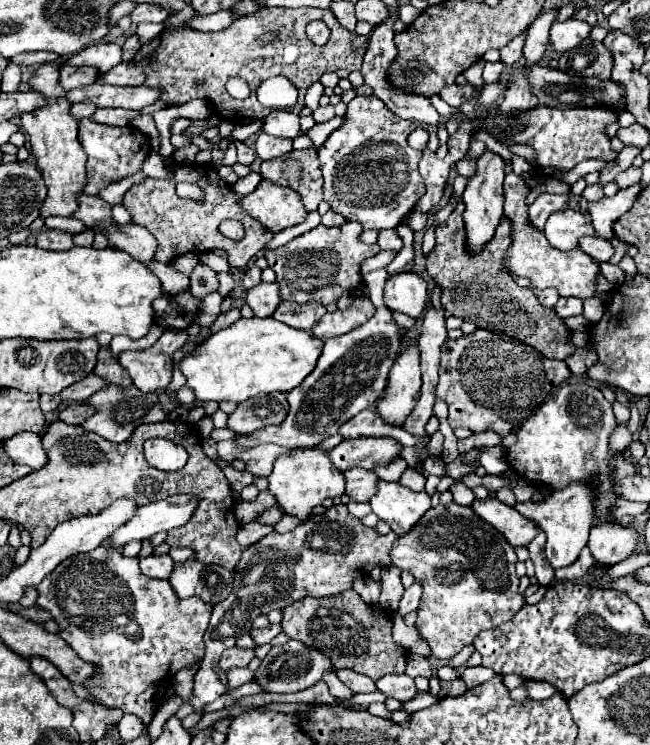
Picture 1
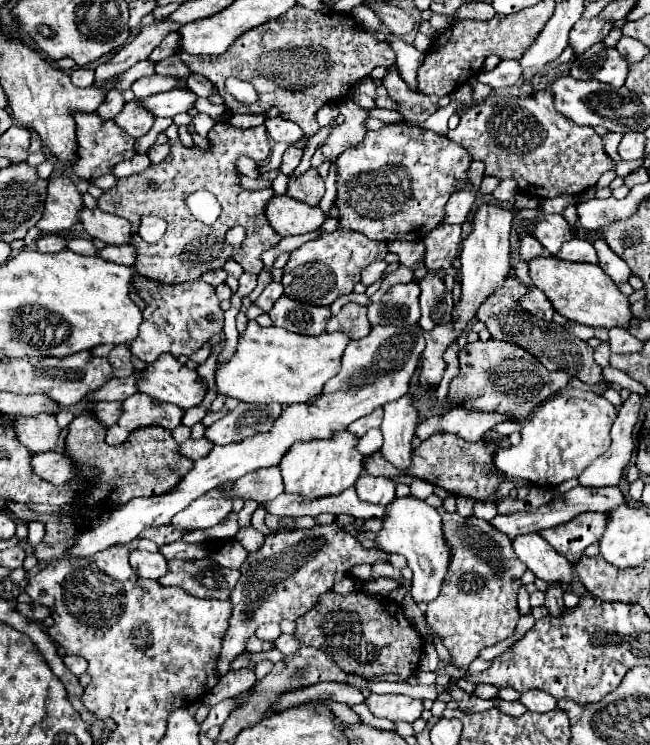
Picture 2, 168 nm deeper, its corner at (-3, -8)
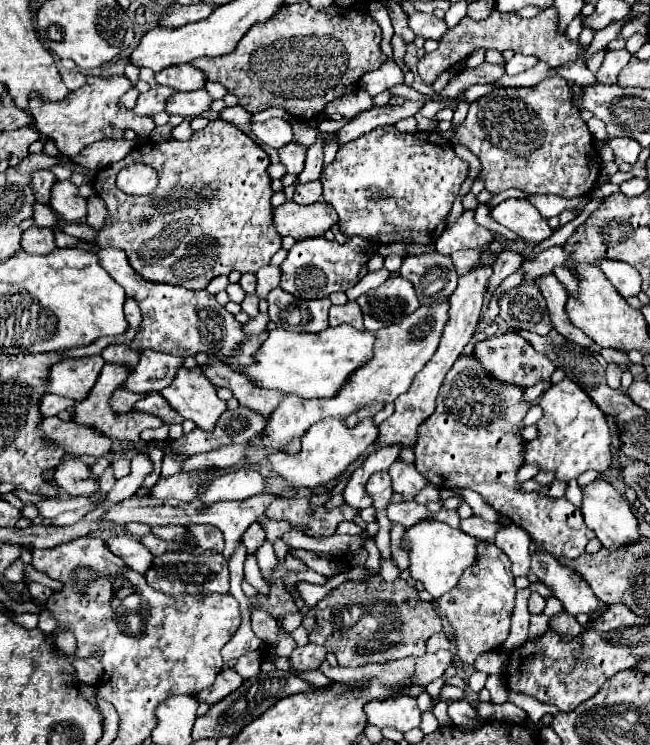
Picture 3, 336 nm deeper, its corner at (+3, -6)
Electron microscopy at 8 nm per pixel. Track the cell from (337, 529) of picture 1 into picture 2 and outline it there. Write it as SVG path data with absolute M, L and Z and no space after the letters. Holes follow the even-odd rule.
M336 523L266 537L258 551L248 553L240 567L236 589L230 593L232 617L222 641L220 657L216 661L218 679L222 679L230 671L232 661L244 653L246 641L254 635L258 625L268 621L280 623L282 619L294 621L296 617L310 611L320 601L322 593L334 591L336 581L352 577L354 565L374 565L376 561L386 563L388 553L380 549L364 549L354 535L340 529Z

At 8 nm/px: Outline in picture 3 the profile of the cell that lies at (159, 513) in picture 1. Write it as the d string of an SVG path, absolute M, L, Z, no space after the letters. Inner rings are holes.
M238 469L232 473L226 473L212 481L208 489L202 493L204 503L216 503L216 501L240 501L248 499L252 495L260 495L264 491L266 483L264 477L254 469Z

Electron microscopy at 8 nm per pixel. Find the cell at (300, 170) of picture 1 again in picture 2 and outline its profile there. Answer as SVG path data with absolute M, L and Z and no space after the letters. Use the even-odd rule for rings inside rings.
M310 167L302 175L290 175L288 177L288 189L286 195L292 199L298 199L306 205L318 205L324 197L324 179L320 177L318 169Z

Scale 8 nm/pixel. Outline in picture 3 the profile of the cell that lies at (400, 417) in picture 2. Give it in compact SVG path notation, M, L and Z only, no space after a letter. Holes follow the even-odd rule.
M394 461L392 463L390 475L392 475L394 491L400 493L404 501L412 501L426 487L426 483L428 483L426 477L416 471L414 465L402 463L402 461Z

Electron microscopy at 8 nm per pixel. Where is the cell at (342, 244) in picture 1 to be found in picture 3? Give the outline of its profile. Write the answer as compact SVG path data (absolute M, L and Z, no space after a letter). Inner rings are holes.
M312 237L304 241L296 241L288 251L282 267L282 283L280 287L302 299L324 299L334 291L346 291L358 283L358 273L366 263L366 249L376 247L362 237L350 237L348 243L340 245L338 241L328 241L324 237Z

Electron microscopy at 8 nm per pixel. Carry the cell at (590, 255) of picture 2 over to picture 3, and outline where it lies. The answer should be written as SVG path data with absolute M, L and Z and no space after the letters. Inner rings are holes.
M550 247L546 251L542 251L538 257L534 259L524 259L522 263L522 273L526 281L534 281L542 275L552 273L552 269L556 265L564 265L568 259L568 253L562 247Z

